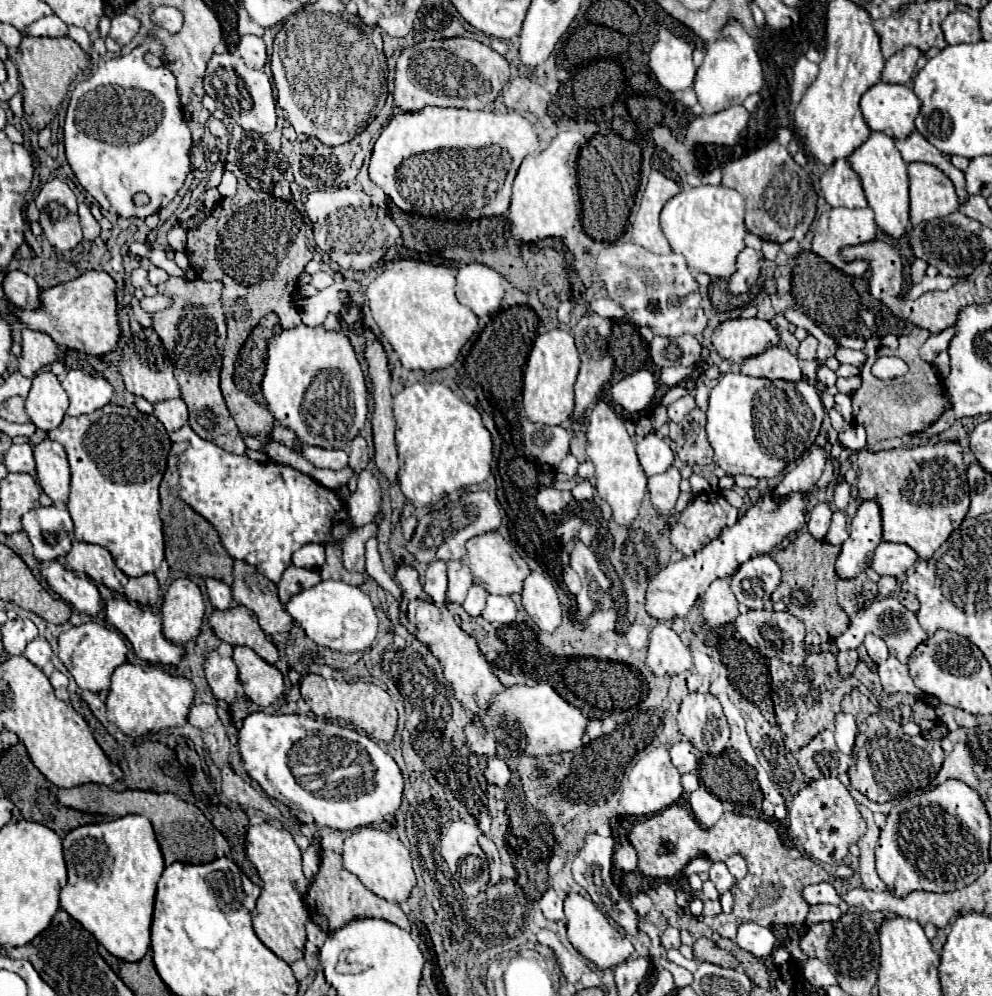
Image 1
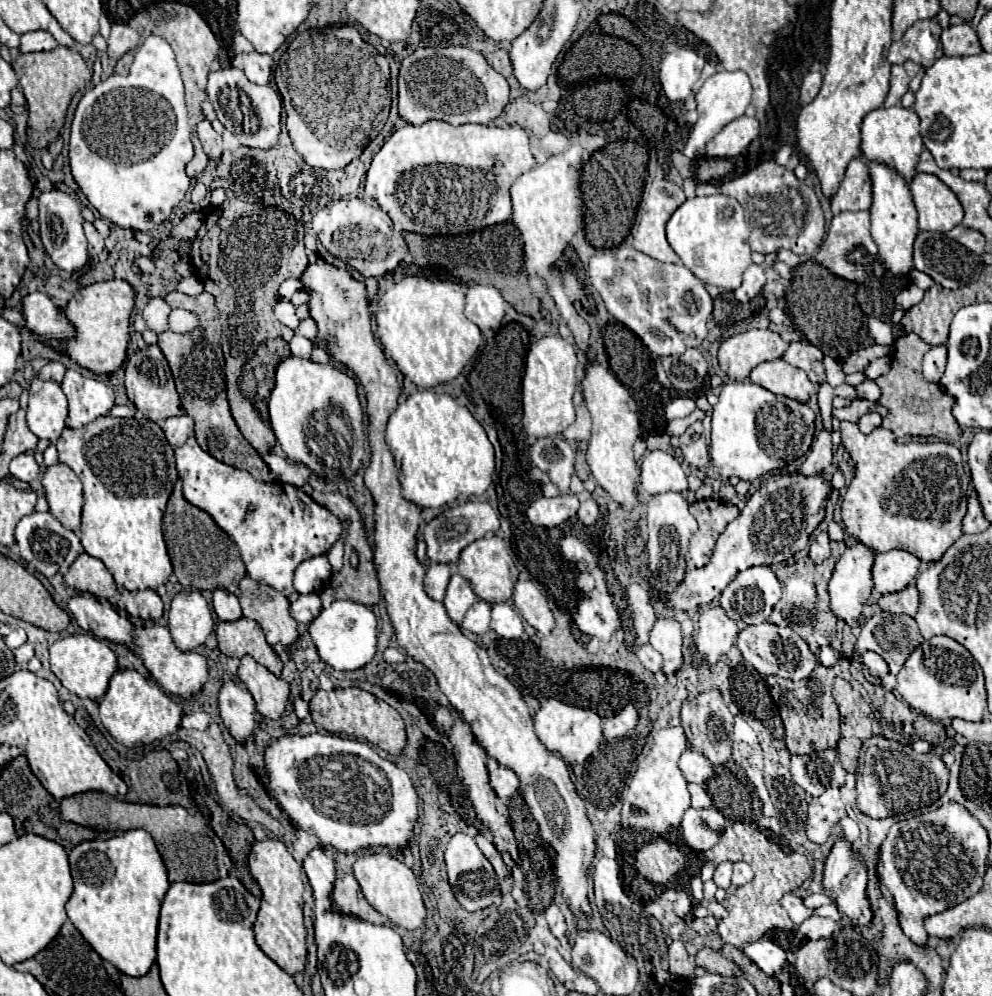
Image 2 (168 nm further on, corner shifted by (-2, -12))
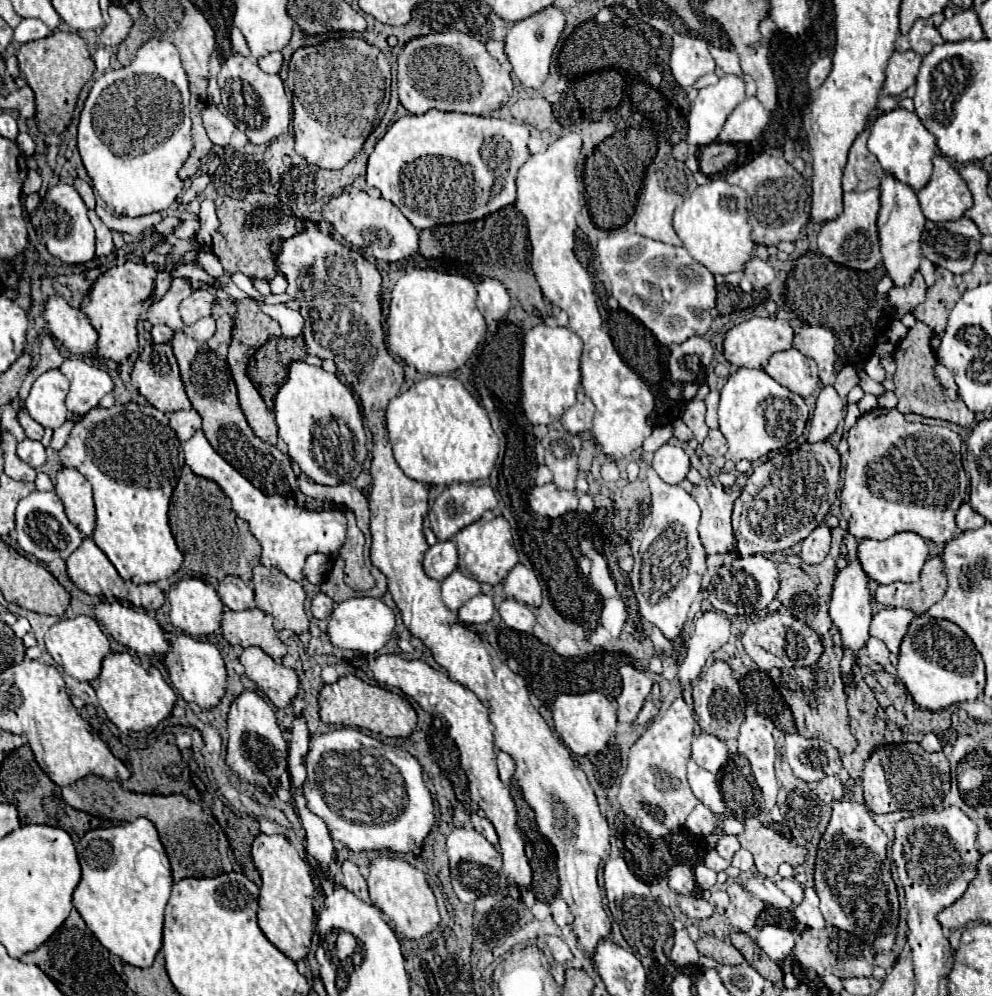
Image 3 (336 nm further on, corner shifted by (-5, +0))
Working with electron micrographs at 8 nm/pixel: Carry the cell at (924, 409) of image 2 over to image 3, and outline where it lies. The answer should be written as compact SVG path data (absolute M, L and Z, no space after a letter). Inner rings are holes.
M917 322L907 336L899 342L899 346L895 348L893 360L897 364L897 372L893 376L895 382L895 396L899 398L897 410L901 414L919 414L919 416L927 416L927 418L937 418L937 420L947 420L953 422L957 426L971 426L975 416L971 410L967 410L967 406L963 402L951 400L943 386L937 382L935 374L933 374L933 364L935 364L935 354L929 346L931 340L931 328L925 326L923 322Z

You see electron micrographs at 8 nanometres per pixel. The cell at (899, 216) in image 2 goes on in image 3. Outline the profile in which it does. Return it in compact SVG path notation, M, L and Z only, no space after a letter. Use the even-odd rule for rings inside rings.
M885 172L883 180L881 180L881 198L879 200L881 200L881 210L877 216L877 230L879 230L883 264L885 264L887 276L893 280L895 286L907 286L921 262L921 242L919 240L921 240L925 216L919 208L915 190L909 184L893 178L889 172Z

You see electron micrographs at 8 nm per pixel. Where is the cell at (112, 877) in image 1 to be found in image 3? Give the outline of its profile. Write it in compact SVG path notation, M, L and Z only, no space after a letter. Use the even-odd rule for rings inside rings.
M137 818L129 824L89 830L77 844L77 858L83 876L73 892L73 906L79 910L89 930L111 954L119 956L123 962L139 968L151 966L155 954L161 950L163 912L173 886L171 864L155 826L147 818Z

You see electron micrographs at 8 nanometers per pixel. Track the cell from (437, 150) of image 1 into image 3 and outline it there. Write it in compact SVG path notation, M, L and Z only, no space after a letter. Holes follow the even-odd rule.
M429 110L421 116L399 118L387 134L375 144L367 164L367 186L379 188L383 198L393 202L405 218L417 228L433 228L439 224L457 224L479 220L503 206L515 202L517 170L529 160L527 148L529 128L521 122L507 122L493 116L473 116L457 112Z

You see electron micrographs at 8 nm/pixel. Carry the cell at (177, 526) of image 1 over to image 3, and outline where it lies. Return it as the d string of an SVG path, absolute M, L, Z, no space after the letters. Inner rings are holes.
M187 466L173 490L168 510L169 526L185 556L183 566L203 578L239 576L243 582L251 580L251 570L259 564L261 546L249 532L249 524L231 510L229 498L221 488L205 478L195 476Z

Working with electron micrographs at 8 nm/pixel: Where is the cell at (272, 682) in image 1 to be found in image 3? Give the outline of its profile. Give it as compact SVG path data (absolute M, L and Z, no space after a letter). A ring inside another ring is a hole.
M245 648L239 662L245 668L245 676L251 678L277 708L287 708L297 696L299 678L295 670L273 662L261 648Z

